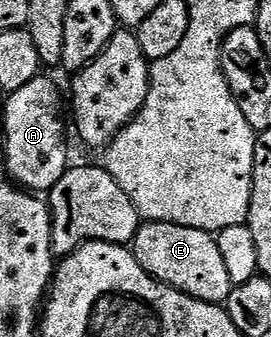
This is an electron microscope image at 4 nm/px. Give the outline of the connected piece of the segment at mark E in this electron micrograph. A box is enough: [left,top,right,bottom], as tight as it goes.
[132,221,232,305]

